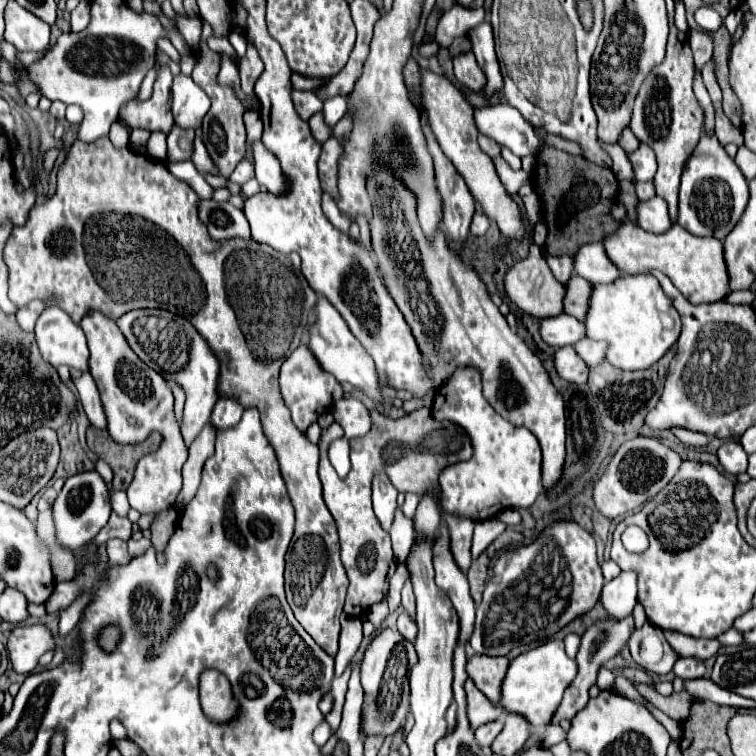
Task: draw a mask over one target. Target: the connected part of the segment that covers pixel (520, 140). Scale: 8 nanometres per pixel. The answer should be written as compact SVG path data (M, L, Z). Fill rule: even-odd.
M507 103L475 109L475 125L479 133L509 147L517 157L537 155L545 143L535 135L531 123Z

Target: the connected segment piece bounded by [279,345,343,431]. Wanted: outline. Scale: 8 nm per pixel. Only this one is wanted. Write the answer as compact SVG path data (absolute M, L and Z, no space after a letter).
M299 345L283 363L279 385L281 385L285 405L289 407L293 423L297 425L299 431L305 431L313 421L317 421L319 415L327 413L335 405L335 401L343 397L341 385L335 381L331 373L321 371L321 367L317 365L317 359L313 357L313 353L309 353L307 345Z

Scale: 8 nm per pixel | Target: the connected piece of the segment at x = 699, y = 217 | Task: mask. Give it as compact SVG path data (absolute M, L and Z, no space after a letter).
M701 137L681 175L677 223L697 237L725 239L743 215L747 201L749 189L741 169L725 153L723 145L715 137Z

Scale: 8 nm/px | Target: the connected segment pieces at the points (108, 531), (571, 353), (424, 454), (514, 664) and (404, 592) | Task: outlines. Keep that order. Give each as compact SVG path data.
M115 511L109 517L109 523L97 533L97 537L93 539L95 545L103 545L103 541L107 541L109 537L123 537L125 541L131 537L131 521L127 517L119 517Z
M561 347L555 351L553 355L553 363L555 363L555 371L563 381L581 385L587 383L587 375L589 375L589 367L585 365L585 361L581 361L581 357L577 357L575 349L571 347Z
M369 409L371 413L371 431L363 437L351 439L351 471L345 479L341 479L327 459L327 447L337 437L343 437L343 429L339 423L331 423L329 429L321 431L319 451L319 477L323 483L323 499L327 501L327 509L337 521L339 543L341 543L341 561L347 569L349 591L345 599L347 615L361 615L373 603L379 603L387 597L389 575L395 571L395 557L391 551L389 533L385 533L373 515L371 507L371 481L377 473L385 473L391 481L409 481L409 491L413 487L425 487L439 495L437 477L441 469L449 463L467 461L473 455L473 447L463 429L449 421L435 421L429 409L417 409L403 419L391 419L387 415Z
M547 641L537 649L521 653L509 663L505 681L501 685L501 703L497 705L501 705L505 711L523 715L529 721L529 725L543 729L551 723L555 709L559 707L563 693L575 679L575 675L577 675L577 663L575 659L567 657L563 641Z
M407 577L403 589L401 589L401 603L405 607L405 611L415 617L415 595L413 595L413 587L411 587L411 579Z

